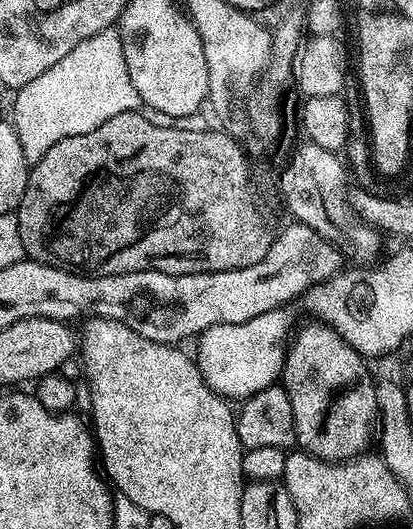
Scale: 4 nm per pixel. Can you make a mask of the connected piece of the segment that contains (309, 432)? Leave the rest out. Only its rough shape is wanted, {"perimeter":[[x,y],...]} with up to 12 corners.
{"perimeter":[[333,327],[293,332],[281,386],[317,459],[367,450],[375,376]]}

